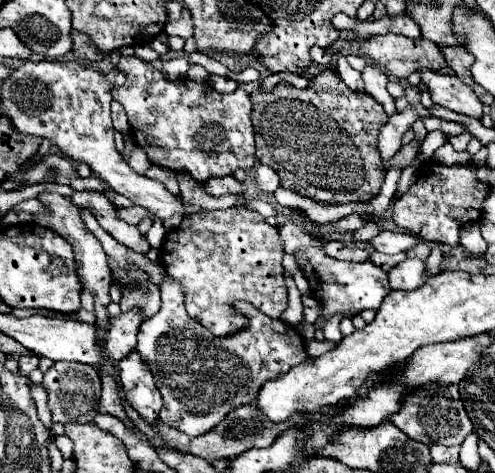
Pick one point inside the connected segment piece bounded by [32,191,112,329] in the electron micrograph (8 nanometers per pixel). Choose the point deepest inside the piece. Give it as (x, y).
(64, 218)

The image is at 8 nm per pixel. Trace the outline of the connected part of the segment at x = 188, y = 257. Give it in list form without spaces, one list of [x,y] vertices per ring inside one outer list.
[[[230,207],[226,211],[204,211],[192,217],[184,217],[182,223],[168,231],[164,243],[160,247],[160,263],[166,273],[178,281],[184,289],[184,307],[188,315],[200,321],[206,329],[216,335],[228,335],[246,325],[246,319],[240,317],[234,309],[234,301],[248,301],[256,305],[268,317],[280,317],[288,303],[286,283],[284,283],[284,267],[282,267],[284,247],[278,237],[278,227],[272,227],[264,221],[264,217],[248,207]]]

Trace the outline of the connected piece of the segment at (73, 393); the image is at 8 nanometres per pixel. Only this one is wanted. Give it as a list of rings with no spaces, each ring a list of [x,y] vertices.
[[[56,361],[44,373],[44,389],[48,393],[48,407],[52,411],[52,421],[56,423],[90,423],[98,415],[102,383],[98,379],[98,369],[90,365],[80,365],[76,361]]]

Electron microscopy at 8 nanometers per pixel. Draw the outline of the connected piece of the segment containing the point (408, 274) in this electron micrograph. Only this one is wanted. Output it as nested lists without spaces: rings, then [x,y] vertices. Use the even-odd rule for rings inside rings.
[[[404,259],[402,263],[394,265],[388,271],[388,279],[390,279],[390,287],[392,289],[418,289],[420,285],[424,285],[430,277],[424,275],[424,261],[420,259]]]

